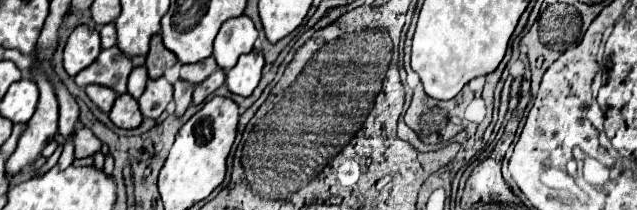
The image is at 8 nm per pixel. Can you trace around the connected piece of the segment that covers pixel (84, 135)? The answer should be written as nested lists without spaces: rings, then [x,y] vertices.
[[[82,127],[80,131],[74,133],[74,139],[70,139],[76,147],[76,159],[82,159],[82,157],[94,157],[94,153],[100,151],[102,143],[100,139],[86,127]]]

